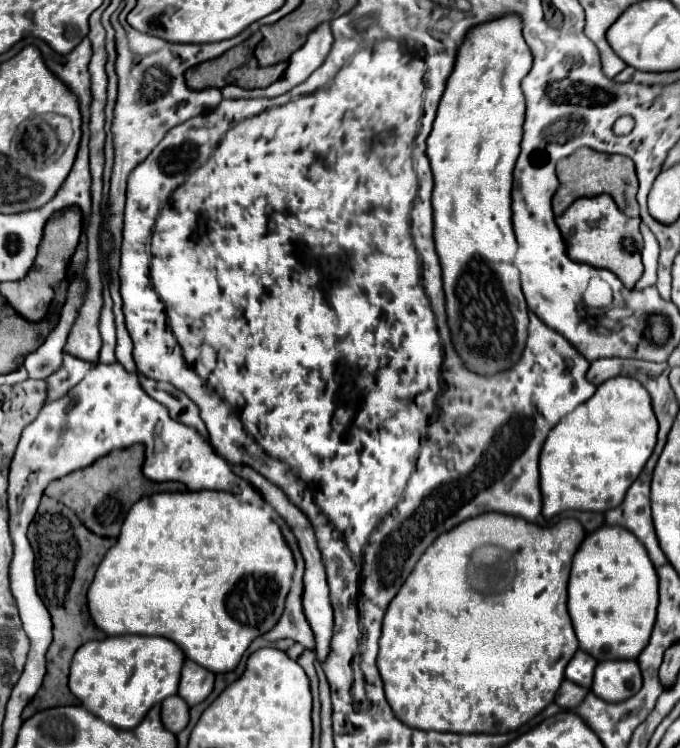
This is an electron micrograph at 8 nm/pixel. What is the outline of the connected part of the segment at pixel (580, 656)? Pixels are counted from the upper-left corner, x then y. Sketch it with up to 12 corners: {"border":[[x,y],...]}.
{"border":[[577,651],[565,677],[591,689],[597,659]]}

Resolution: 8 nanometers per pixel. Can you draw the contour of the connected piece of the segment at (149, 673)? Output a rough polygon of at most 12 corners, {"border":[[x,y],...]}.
{"border":[[121,635],[77,649],[69,689],[133,729],[177,693],[185,653]]}

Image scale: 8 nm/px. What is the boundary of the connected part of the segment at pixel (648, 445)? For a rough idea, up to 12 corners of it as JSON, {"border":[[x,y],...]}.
{"border":[[601,383],[547,435],[543,517],[617,507],[657,441],[645,387]]}

